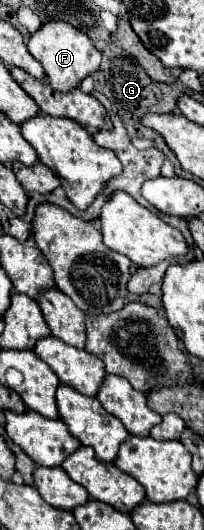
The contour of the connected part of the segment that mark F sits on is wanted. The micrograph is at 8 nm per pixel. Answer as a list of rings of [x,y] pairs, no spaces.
[[[62,20],[42,24],[40,30],[36,30],[30,36],[28,52],[44,66],[48,84],[60,92],[68,92],[68,90],[76,88],[86,76],[90,76],[92,72],[98,70],[100,60],[102,60],[102,54],[94,46],[94,42],[86,34],[82,34],[80,30],[76,30],[74,26],[70,26],[68,22],[62,22]]]

